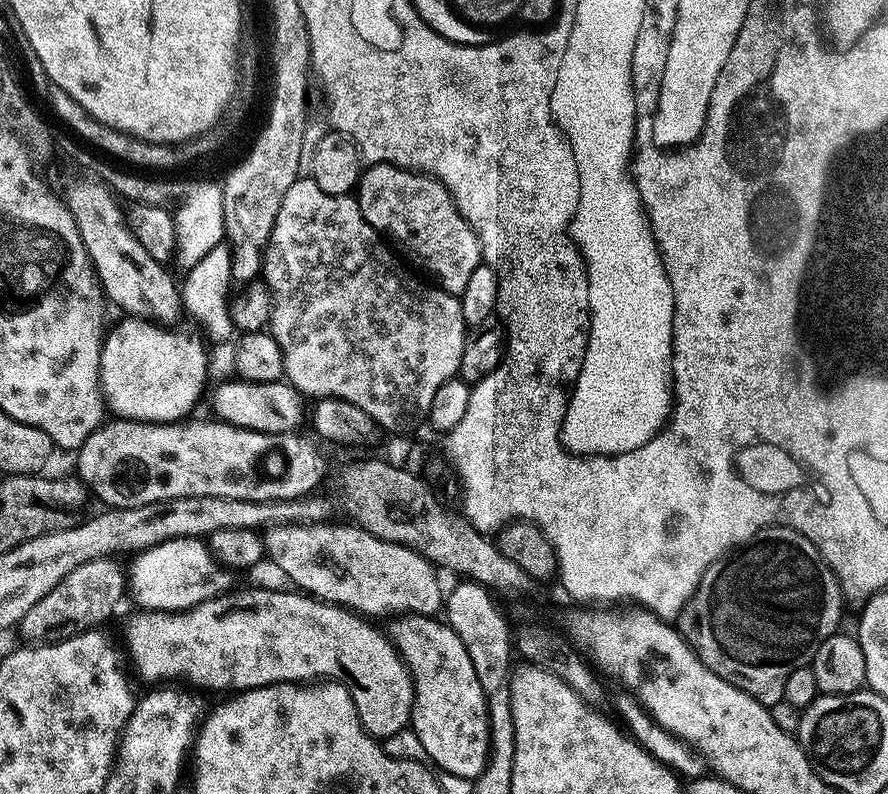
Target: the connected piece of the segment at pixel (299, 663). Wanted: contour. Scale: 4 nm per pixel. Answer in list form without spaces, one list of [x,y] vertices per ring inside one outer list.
[[[253,586],[241,592],[229,591],[227,594],[213,596],[211,600],[185,608],[183,612],[137,611],[137,616],[129,622],[124,632],[137,674],[149,680],[152,686],[159,685],[156,684],[159,680],[189,680],[196,688],[209,688],[212,692],[224,693],[229,690],[261,688],[267,684],[331,678],[352,693],[352,700],[359,703],[364,720],[367,720],[373,731],[383,732],[392,738],[395,732],[407,729],[412,719],[412,677],[391,639],[385,633],[383,636],[372,625],[375,623],[355,611],[296,590],[276,591]]]

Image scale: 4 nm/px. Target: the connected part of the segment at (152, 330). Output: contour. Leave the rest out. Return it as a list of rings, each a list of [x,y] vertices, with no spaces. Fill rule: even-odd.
[[[124,318],[101,350],[100,387],[117,417],[141,422],[180,422],[200,400],[208,376],[208,356],[194,340],[139,318]]]

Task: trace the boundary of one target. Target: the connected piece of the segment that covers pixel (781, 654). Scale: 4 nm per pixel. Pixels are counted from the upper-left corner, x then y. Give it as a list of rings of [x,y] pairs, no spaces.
[[[763,528],[722,558],[715,560],[702,574],[692,596],[678,615],[678,631],[692,651],[709,670],[734,687],[741,688],[759,704],[771,706],[784,699],[786,678],[794,670],[812,663],[818,646],[837,635],[842,595],[840,584],[819,550],[792,528]]]

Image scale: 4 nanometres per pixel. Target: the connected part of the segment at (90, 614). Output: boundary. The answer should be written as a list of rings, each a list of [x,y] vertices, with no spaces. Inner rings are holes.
[[[99,559],[86,561],[70,570],[61,581],[53,584],[47,594],[35,602],[30,610],[21,618],[18,632],[25,636],[28,642],[55,642],[68,640],[71,636],[95,629],[96,624],[108,620],[120,595],[126,592],[126,576],[115,564],[115,559]]]

